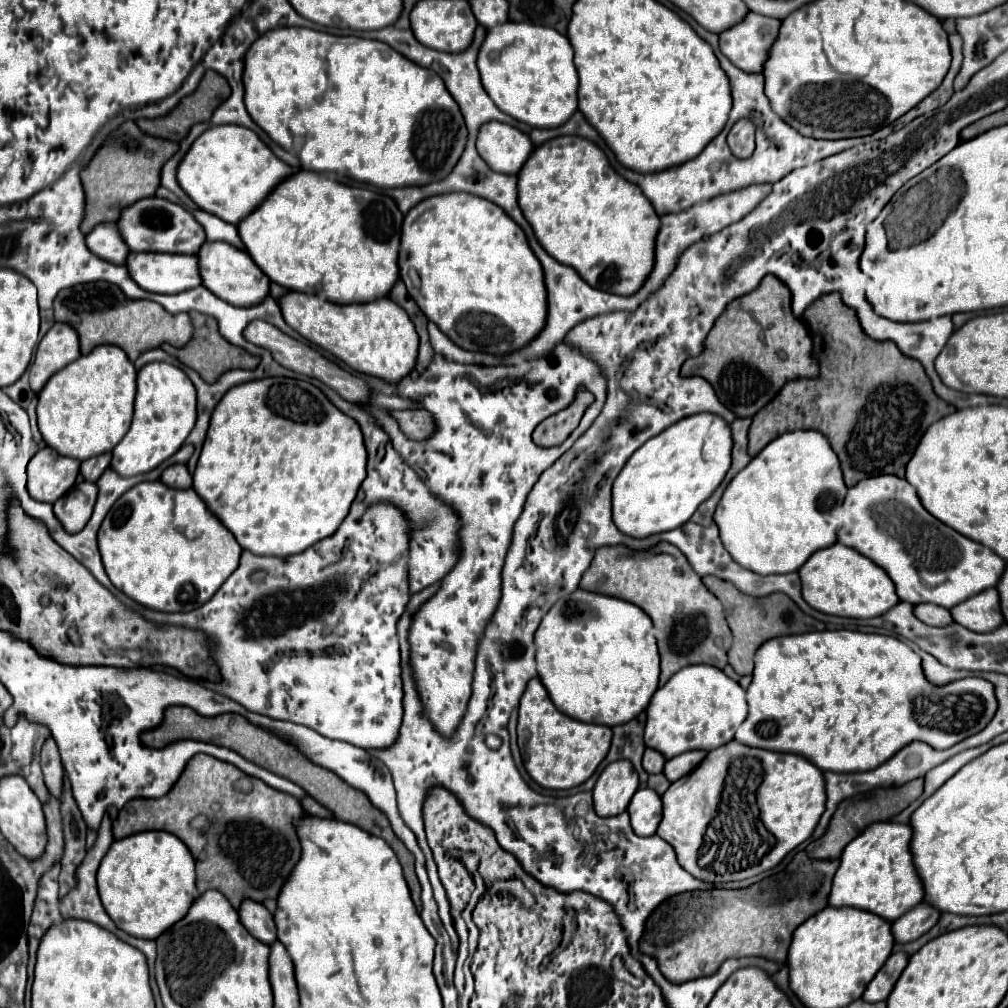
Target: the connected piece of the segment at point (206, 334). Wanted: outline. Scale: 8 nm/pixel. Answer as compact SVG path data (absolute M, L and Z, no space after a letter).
M191 311L189 315L191 315L193 327L195 327L193 339L191 339L185 347L181 347L181 349L173 349L171 345L167 345L167 347L163 347L163 349L165 349L167 353L175 355L175 357L177 357L181 363L185 363L187 367L195 369L205 381L213 383L213 381L217 381L217 379L219 379L225 371L229 371L229 369L255 369L255 367L259 365L259 357L247 353L245 349L241 349L241 347L237 347L237 345L231 345L229 341L225 341L225 339L221 337L221 333L219 333L219 329L217 329L215 317L205 315L205 313L199 313L199 311Z

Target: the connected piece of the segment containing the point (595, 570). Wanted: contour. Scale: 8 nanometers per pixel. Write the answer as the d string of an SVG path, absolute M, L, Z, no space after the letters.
M667 542L658 544L658 553L653 557L648 557L650 554L646 551L628 552L631 555L627 554L625 547L597 549L579 587L637 603L651 617L655 629L661 631L661 639L657 639L661 653L661 687L671 675L687 665L707 663L723 669L727 665L727 651L733 641L725 621L723 605L703 585L701 577L691 569L685 555Z

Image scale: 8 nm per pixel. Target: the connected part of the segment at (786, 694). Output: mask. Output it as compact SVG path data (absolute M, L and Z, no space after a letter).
M845 629L775 637L763 643L755 653L755 671L747 689L747 703L749 715L735 733L739 743L795 753L809 759L821 771L833 773L871 771L913 741L923 741L933 749L947 749L979 733L997 711L989 681L967 677L941 687L933 685L923 673L921 657L903 641Z

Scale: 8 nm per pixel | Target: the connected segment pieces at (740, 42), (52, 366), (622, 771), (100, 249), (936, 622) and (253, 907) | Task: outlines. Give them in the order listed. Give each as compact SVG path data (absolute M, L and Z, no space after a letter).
M749 11L743 21L719 33L719 49L739 69L761 73L769 47L779 33L779 23L777 19Z
M55 323L47 335L41 339L35 361L29 367L29 383L35 393L41 391L41 387L49 381L53 373L69 365L81 355L79 351L79 335L71 325Z
M629 761L609 763L595 787L593 787L593 809L599 817L613 817L627 809L633 793L639 787L639 777Z
M115 223L95 225L93 231L85 235L85 245L93 255L101 259L109 259L115 265L123 265L129 253L129 247L125 245L125 241L121 241L121 235Z
M921 603L913 607L913 613L919 621L933 625L933 627L945 627L947 623L953 623L953 617L949 613L949 609L939 607L939 605L931 605L931 603Z
M249 899L243 901L243 905L239 909L239 917L241 917L241 923L245 925L245 929L255 939L261 939L261 943L273 945L277 941L277 927L275 927L273 915L263 907L263 903L249 901Z

